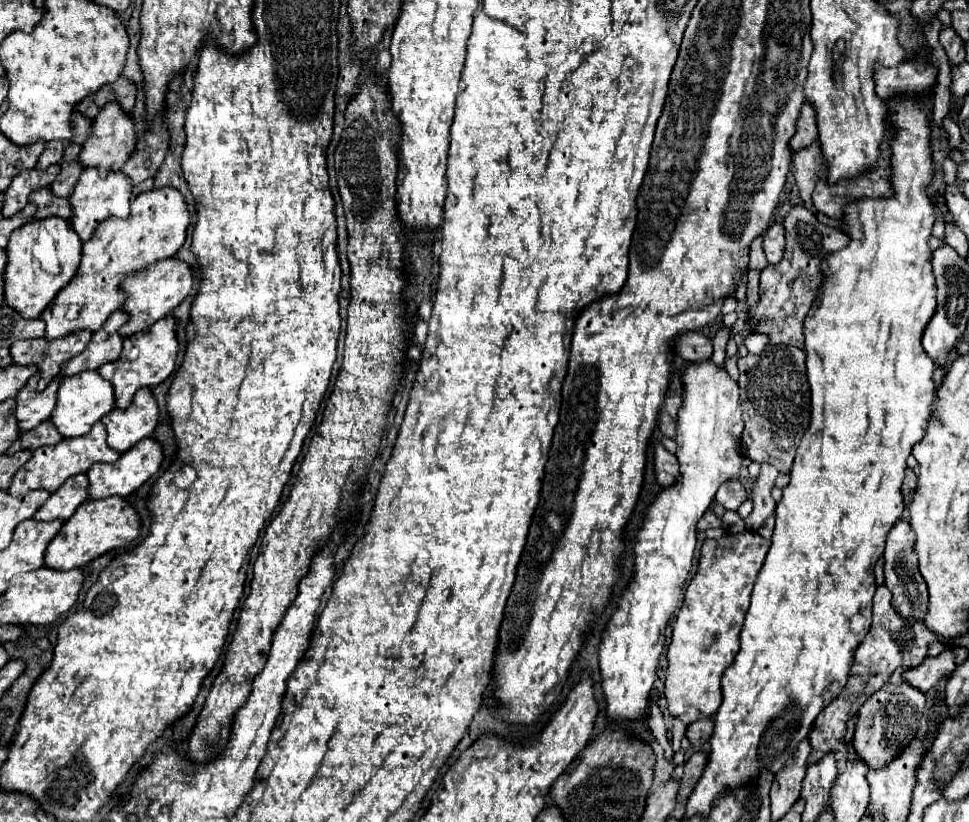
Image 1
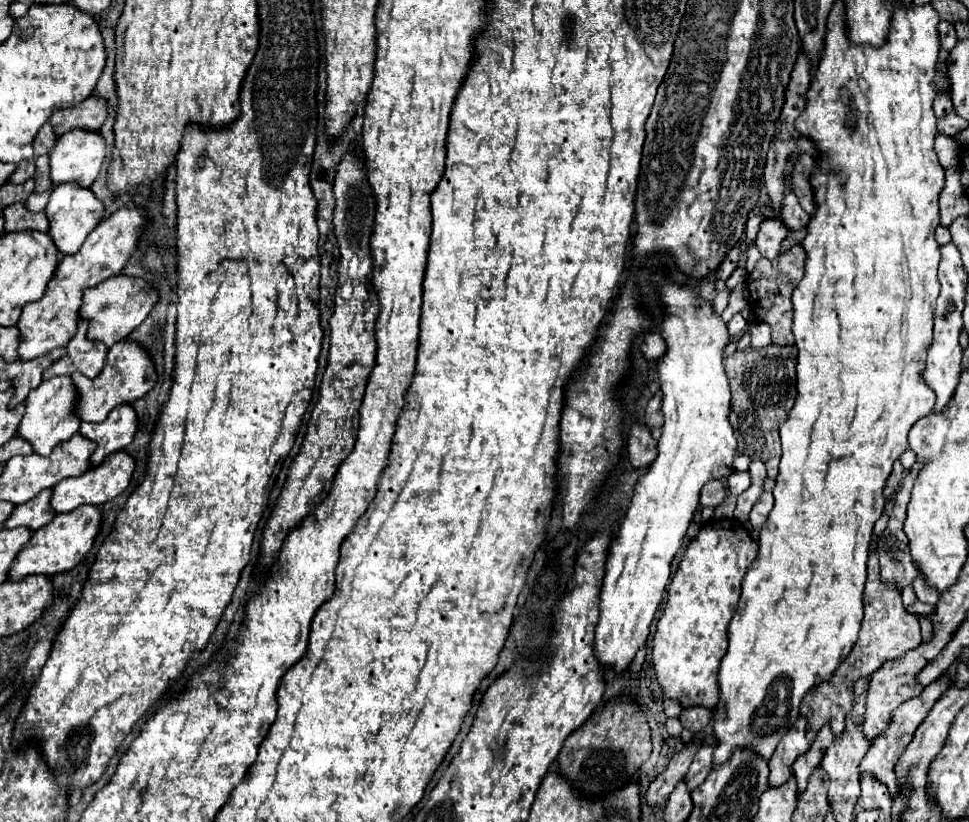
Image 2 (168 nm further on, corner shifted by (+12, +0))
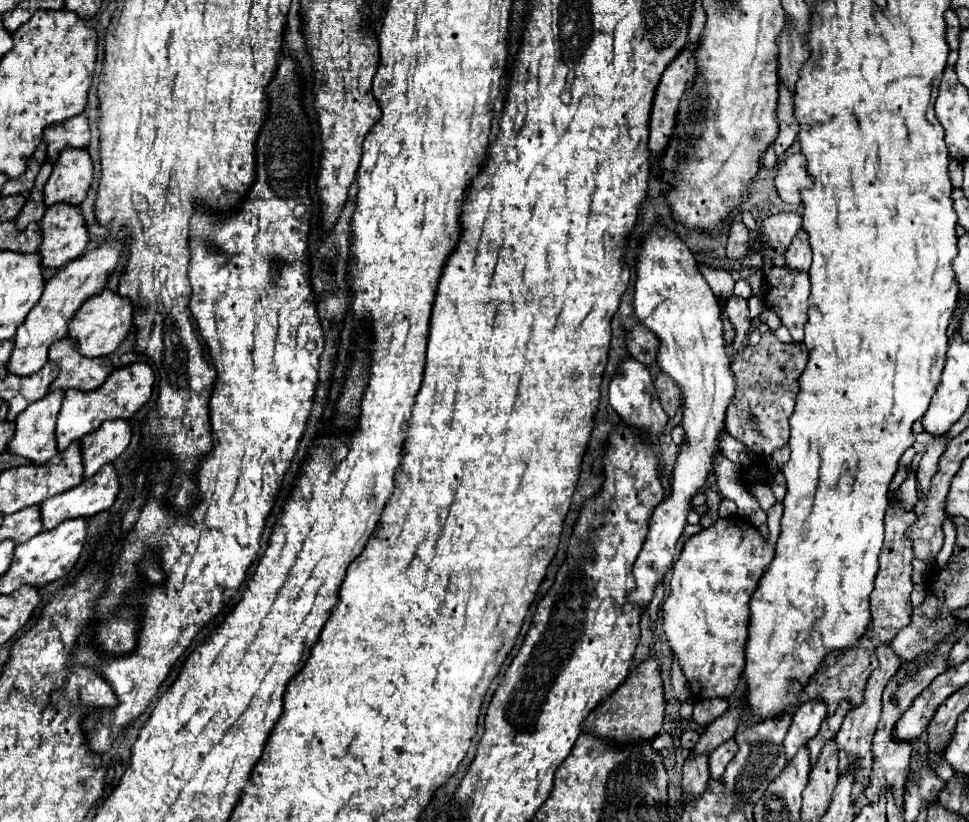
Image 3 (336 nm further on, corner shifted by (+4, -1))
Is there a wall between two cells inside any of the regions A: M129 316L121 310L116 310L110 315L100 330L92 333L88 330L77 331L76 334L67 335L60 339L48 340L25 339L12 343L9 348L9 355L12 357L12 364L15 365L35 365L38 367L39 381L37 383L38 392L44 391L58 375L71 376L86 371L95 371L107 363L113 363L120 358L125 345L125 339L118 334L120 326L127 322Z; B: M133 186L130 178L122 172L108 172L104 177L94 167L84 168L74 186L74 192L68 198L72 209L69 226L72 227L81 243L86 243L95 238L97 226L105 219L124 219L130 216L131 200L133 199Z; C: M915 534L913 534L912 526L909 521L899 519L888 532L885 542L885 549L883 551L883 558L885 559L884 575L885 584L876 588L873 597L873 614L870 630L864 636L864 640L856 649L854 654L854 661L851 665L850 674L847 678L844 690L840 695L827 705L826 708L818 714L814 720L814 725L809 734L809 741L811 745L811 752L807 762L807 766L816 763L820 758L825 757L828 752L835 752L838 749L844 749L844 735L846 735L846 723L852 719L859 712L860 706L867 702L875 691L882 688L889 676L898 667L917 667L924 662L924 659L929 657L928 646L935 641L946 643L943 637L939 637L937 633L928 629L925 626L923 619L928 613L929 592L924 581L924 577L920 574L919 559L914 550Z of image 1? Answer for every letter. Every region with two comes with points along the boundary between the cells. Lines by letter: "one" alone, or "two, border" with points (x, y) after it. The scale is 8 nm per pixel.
A: two, border (92, 333), (83, 349), (68, 358), (59, 367), (59, 374)
B: one
C: two, border (885, 584), (891, 593), (890, 602), (894, 608), (903, 617), (913, 617), (922, 621)

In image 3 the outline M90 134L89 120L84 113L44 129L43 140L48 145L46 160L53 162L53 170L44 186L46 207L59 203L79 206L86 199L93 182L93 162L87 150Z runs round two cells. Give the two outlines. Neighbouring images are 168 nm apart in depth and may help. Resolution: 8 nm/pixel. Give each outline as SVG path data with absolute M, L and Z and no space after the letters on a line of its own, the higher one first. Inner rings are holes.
M84 113L47 126L43 132L43 140L48 145L46 160L54 162L60 151L66 148L87 149L90 134L89 120Z
M66 148L53 162L53 170L44 186L44 205L71 204L79 206L86 199L93 182L93 162L87 149Z

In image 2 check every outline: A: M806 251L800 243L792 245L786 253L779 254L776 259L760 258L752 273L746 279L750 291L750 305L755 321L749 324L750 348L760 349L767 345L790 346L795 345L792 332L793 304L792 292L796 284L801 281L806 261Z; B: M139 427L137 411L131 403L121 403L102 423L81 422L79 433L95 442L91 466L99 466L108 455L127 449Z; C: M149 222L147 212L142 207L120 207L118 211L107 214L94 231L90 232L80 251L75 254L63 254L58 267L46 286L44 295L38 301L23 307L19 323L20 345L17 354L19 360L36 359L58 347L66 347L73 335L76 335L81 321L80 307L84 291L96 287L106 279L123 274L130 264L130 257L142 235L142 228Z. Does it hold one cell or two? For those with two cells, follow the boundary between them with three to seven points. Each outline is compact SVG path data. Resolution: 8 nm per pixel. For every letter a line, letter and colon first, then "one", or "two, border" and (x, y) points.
A: two, border (755, 321), (764, 322), (769, 327), (772, 343)
B: one
C: one

